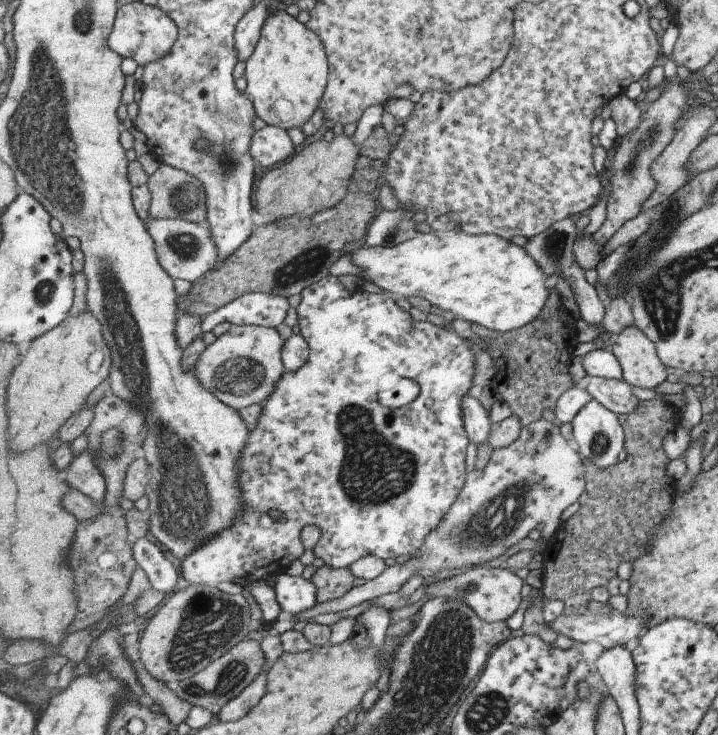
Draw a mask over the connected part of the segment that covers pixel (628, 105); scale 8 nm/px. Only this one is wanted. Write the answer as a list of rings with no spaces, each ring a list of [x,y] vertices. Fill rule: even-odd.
[[[624,93],[615,96],[614,100],[610,101],[609,106],[611,117],[616,125],[616,144],[620,144],[620,141],[640,124],[640,114],[643,112],[640,112],[637,100],[629,99]]]

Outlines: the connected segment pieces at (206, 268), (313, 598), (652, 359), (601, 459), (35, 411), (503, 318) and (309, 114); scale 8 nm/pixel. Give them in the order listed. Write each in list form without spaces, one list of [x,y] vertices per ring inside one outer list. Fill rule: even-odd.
[[[179,218],[148,220],[149,231],[157,240],[157,252],[161,263],[176,279],[186,279],[194,284],[201,282],[217,266],[220,251],[209,224]]]
[[[283,574],[278,578],[274,589],[284,615],[297,615],[300,612],[306,612],[319,603],[317,584],[301,576]]]
[[[636,325],[624,327],[623,331],[614,336],[609,348],[618,359],[623,370],[622,379],[627,383],[640,388],[653,389],[666,380],[668,375],[665,370],[666,366],[656,351],[656,345]]]
[[[594,399],[571,422],[580,453],[599,468],[618,463],[618,454],[625,448],[626,436],[619,417]]]
[[[91,310],[79,317],[68,317],[60,327],[38,338],[10,382],[10,438],[14,436],[16,452],[30,452],[30,448],[52,440],[70,418],[85,408],[88,398],[104,380],[108,380],[112,369],[113,349],[106,340],[104,325]]]
[[[453,227],[445,234],[422,233],[395,247],[370,247],[364,243],[362,248],[355,248],[352,261],[363,270],[362,281],[370,280],[396,299],[402,296],[410,301],[413,297],[422,297],[443,310],[449,309],[456,318],[470,321],[473,326],[482,325],[500,332],[521,329],[544,315],[553,294],[550,283],[555,281],[528,249],[504,237],[474,235]]]
[[[276,6],[267,18],[260,42],[247,62],[246,92],[257,106],[258,116],[268,125],[302,129],[320,108],[329,88],[329,53],[325,41],[314,29],[285,10]]]

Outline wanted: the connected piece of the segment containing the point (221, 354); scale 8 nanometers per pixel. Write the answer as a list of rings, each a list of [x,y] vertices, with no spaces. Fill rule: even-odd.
[[[232,325],[230,332],[226,332],[207,346],[197,362],[197,376],[201,382],[208,387],[216,396],[219,396],[227,405],[238,410],[248,408],[256,403],[268,402],[269,396],[273,394],[277,384],[284,379],[288,371],[284,360],[284,348],[286,341],[276,327],[265,327],[264,325]]]

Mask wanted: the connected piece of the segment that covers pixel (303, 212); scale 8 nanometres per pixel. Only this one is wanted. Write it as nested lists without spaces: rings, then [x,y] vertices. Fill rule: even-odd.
[[[344,135],[336,137],[331,143],[322,138],[306,143],[294,160],[283,164],[282,168],[271,169],[263,176],[256,192],[256,214],[260,221],[274,224],[291,217],[305,219],[340,204],[351,189],[356,162],[358,157],[362,157],[364,147],[366,144],[356,145],[352,137]]]

